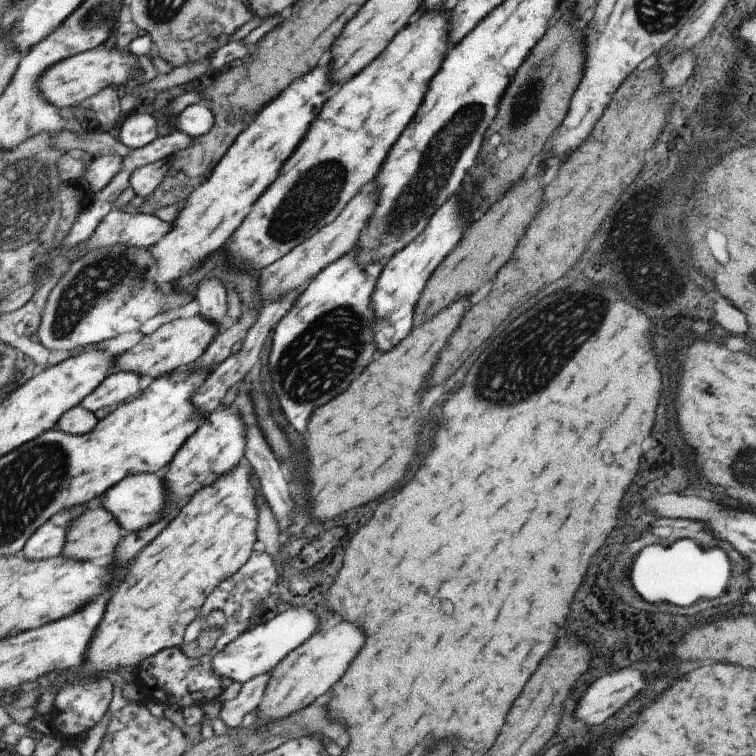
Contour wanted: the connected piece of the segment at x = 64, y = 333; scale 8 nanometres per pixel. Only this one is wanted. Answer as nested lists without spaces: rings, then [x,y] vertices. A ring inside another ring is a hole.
[[[125,245],[99,249],[71,263],[70,269],[60,278],[47,299],[38,330],[41,342],[49,350],[91,346],[123,332],[139,330],[157,314],[181,308],[194,299],[187,294],[163,294],[151,286],[141,288],[141,276],[151,264],[153,258],[149,250]]]

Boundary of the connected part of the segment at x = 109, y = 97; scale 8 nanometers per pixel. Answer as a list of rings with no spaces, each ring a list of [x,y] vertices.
[[[117,85],[108,86],[95,96],[90,98],[90,107],[96,116],[96,120],[103,128],[108,128],[109,133],[118,131],[118,127],[122,120],[125,119],[125,114],[121,111],[119,104],[119,92]]]

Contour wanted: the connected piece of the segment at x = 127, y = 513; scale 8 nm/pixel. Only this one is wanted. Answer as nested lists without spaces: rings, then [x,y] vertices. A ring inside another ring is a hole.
[[[162,473],[129,475],[121,482],[118,482],[117,485],[112,486],[104,494],[101,507],[114,514],[118,522],[125,528],[125,532],[139,532],[161,518],[163,508],[169,502],[167,496],[170,498],[170,492],[167,490],[165,478],[163,478]]]

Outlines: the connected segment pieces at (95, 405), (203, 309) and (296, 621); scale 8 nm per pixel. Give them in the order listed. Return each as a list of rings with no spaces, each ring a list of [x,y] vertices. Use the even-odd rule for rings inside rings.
[[[129,371],[113,372],[86,396],[80,404],[91,412],[105,406],[115,406],[137,396],[147,381],[137,373]]]
[[[207,280],[199,286],[195,296],[201,317],[210,319],[218,328],[227,318],[227,290],[219,280]]]
[[[303,606],[289,608],[269,622],[243,633],[215,655],[214,671],[218,676],[240,682],[242,685],[258,676],[271,673],[282,660],[319,631],[326,614],[318,611],[319,613],[309,612]]]

